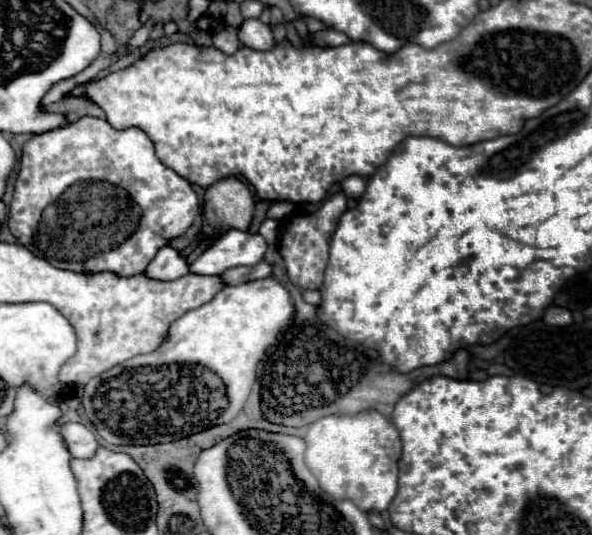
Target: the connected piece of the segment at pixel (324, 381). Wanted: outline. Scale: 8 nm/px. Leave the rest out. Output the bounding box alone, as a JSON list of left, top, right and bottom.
[260,247,470,427]

